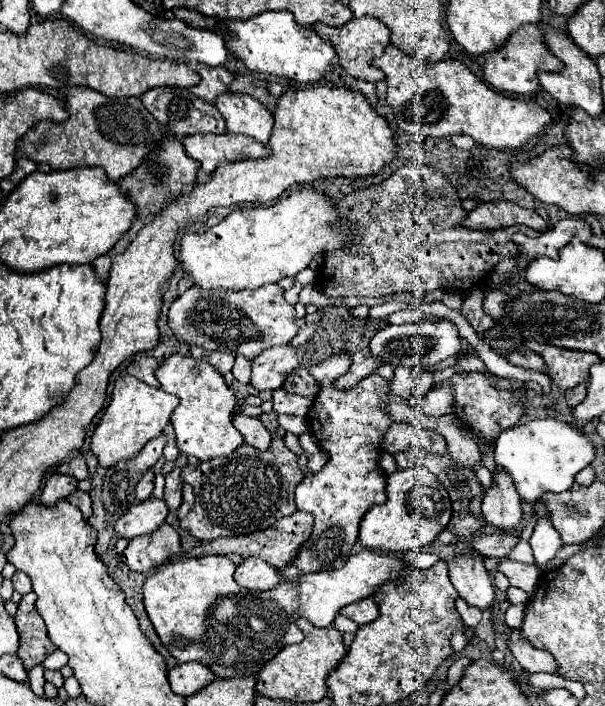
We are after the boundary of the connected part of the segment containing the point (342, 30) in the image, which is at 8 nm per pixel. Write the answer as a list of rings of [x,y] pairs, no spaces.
[[[377,17],[351,19],[349,23],[345,23],[345,25],[341,25],[341,27],[335,27],[335,29],[333,29],[333,27],[327,27],[327,25],[323,25],[323,23],[315,23],[313,29],[315,29],[321,37],[329,39],[329,41],[335,45],[337,55],[339,55],[339,65],[341,65],[351,77],[363,79],[363,81],[371,81],[371,83],[377,83],[377,81],[385,79],[383,71],[371,65],[371,61],[373,61],[375,57],[381,57],[383,51],[385,51],[385,47],[391,43],[391,39],[389,39],[389,29],[387,29]]]

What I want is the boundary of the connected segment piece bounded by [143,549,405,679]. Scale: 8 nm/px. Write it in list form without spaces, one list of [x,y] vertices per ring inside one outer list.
[[[363,549],[361,553],[351,555],[343,569],[315,571],[301,575],[299,585],[295,585],[293,581],[281,581],[271,591],[247,593],[233,579],[235,573],[233,561],[229,561],[225,555],[207,555],[197,559],[169,561],[161,565],[143,583],[143,603],[161,643],[179,663],[199,661],[205,667],[209,667],[219,679],[247,677],[257,675],[265,667],[265,663],[271,661],[285,645],[299,643],[299,627],[297,627],[299,617],[307,619],[315,627],[329,627],[345,605],[373,595],[373,591],[379,585],[401,577],[403,569],[405,565],[395,555],[381,555]]]

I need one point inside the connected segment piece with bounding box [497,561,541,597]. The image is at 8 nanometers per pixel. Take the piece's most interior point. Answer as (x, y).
(525, 577)

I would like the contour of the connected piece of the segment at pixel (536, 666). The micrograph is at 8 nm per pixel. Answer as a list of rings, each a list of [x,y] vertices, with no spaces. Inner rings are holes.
[[[517,629],[511,631],[507,645],[525,671],[529,671],[529,673],[545,671],[545,673],[551,673],[551,675],[559,675],[559,667],[557,667],[555,657],[549,651],[535,649]]]

